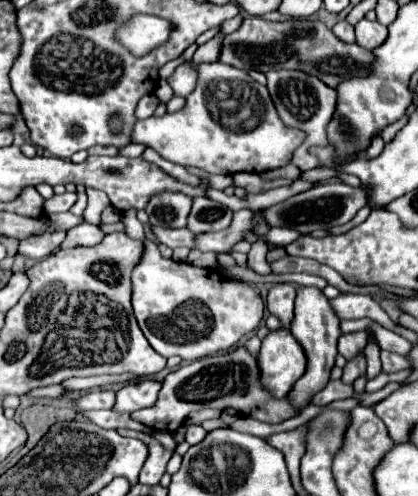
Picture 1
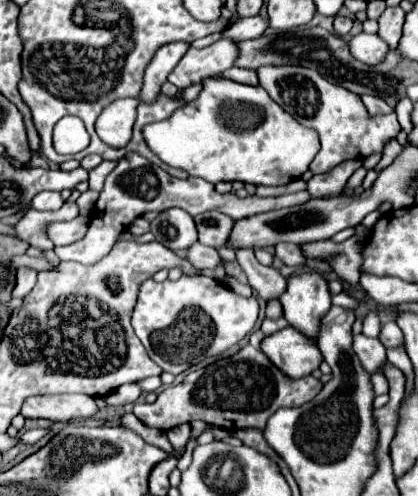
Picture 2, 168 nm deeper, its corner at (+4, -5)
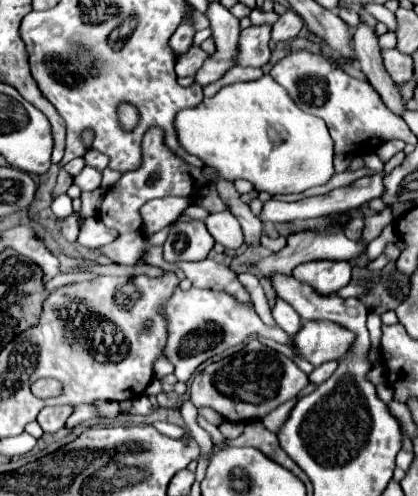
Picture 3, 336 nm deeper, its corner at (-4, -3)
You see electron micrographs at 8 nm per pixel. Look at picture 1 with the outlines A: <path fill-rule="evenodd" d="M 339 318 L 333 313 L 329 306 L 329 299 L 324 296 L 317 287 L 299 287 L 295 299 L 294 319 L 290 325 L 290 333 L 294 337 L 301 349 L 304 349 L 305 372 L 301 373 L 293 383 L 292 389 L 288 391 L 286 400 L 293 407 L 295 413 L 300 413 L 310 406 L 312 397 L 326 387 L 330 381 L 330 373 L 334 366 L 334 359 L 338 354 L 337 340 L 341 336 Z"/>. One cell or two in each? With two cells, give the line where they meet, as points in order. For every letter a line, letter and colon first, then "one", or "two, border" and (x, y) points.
A: one

